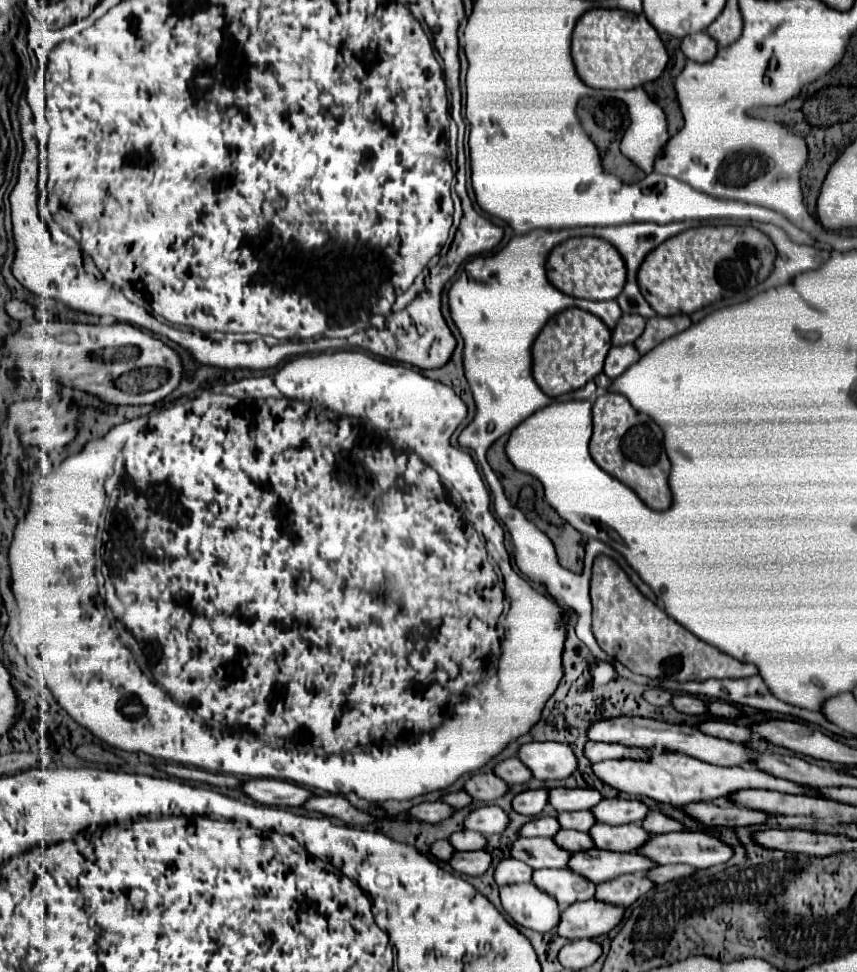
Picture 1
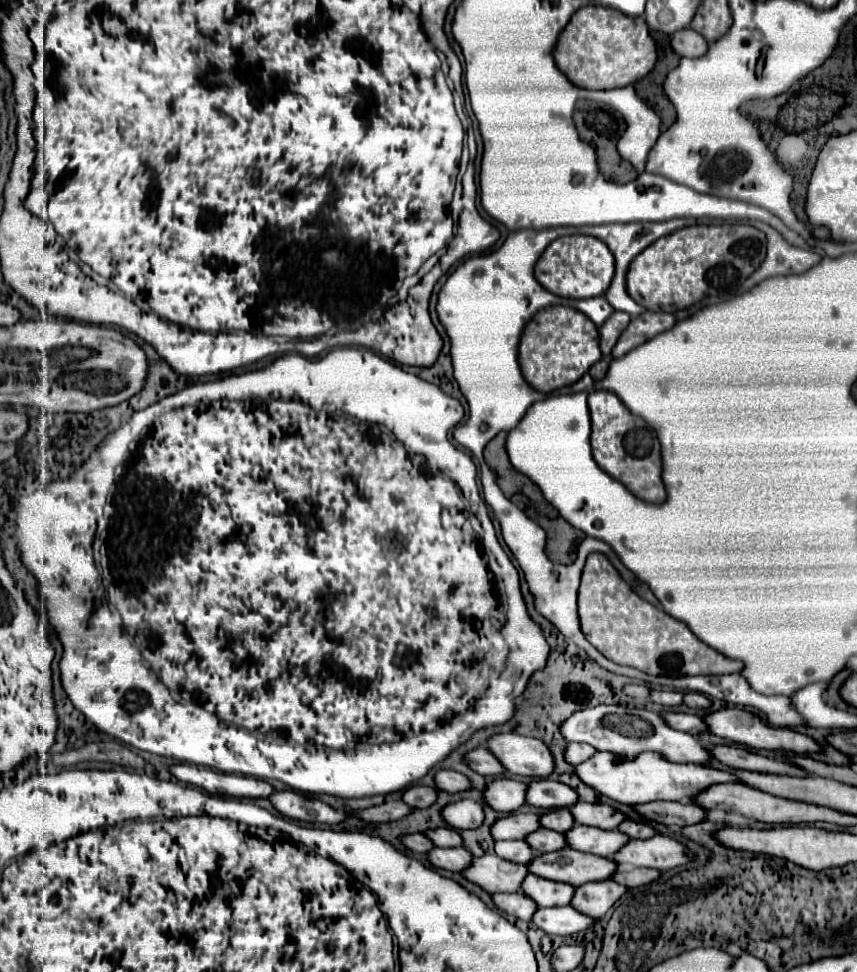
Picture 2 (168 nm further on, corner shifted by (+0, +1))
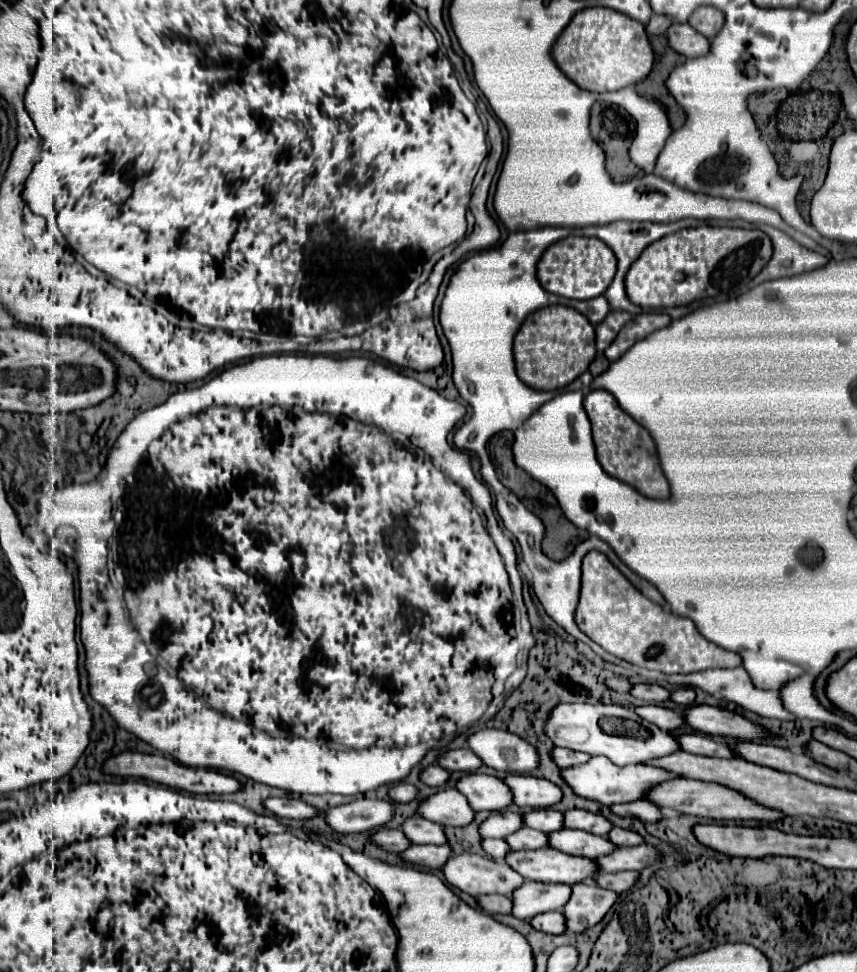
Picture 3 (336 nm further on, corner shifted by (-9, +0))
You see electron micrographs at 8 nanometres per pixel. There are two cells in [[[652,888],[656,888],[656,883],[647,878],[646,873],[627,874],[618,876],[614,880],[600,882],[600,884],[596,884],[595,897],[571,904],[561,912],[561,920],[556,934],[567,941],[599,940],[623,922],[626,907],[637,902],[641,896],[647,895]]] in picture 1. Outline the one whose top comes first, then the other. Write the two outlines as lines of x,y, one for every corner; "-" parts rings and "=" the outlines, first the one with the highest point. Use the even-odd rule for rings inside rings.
646,873
627,874
596,884
595,898
628,907
647,895
652,888
656,888
656,883
647,878
=
595,897
577,902
561,912
556,934
567,941
596,939
623,922
626,906
609,904

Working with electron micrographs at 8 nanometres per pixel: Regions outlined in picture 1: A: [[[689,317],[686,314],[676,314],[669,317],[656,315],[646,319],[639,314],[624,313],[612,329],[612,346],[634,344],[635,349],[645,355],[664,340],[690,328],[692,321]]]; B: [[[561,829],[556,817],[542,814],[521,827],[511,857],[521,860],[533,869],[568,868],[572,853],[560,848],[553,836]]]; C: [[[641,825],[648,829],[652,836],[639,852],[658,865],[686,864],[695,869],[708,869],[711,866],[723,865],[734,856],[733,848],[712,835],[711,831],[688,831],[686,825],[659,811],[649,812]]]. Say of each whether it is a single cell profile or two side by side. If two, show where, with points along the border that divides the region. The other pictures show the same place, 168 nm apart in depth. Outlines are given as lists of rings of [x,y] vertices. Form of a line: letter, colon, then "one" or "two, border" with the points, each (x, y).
A: two, border (646, 319), (645, 327), (634, 343)
B: two, border (520, 837), (548, 836), (552, 838)
C: two, border (686, 830), (669, 832), (652, 835)

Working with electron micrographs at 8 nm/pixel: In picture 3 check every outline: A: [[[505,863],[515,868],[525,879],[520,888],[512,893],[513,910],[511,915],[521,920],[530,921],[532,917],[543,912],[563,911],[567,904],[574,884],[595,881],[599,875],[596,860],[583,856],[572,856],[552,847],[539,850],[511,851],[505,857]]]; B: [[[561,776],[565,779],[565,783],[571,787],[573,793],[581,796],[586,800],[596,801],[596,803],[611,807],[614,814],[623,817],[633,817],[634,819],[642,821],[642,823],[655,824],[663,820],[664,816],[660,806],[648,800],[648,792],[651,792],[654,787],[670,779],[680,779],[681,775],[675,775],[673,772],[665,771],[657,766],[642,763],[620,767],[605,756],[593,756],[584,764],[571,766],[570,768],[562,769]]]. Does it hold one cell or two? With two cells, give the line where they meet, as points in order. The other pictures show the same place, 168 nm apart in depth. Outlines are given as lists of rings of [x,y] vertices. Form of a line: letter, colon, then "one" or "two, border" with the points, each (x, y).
A: two, border (525, 880), (566, 883), (570, 887)
B: two, border (646, 799), (614, 803), (610, 806)

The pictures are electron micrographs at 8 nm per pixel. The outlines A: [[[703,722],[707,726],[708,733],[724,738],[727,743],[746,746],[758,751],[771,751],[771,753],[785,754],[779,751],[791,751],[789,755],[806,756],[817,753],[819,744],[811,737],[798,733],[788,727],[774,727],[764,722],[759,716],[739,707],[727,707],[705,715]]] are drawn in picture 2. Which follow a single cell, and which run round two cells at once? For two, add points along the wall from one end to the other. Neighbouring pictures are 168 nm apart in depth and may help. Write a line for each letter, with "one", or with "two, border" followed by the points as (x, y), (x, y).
A: one

